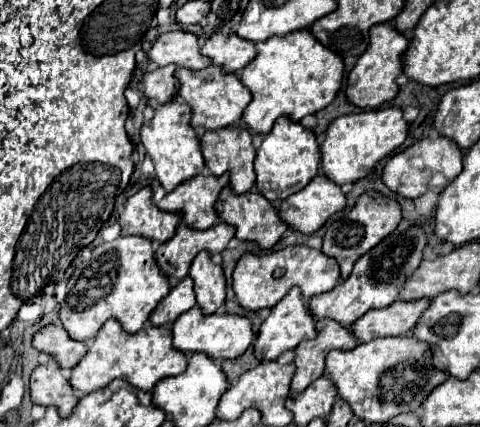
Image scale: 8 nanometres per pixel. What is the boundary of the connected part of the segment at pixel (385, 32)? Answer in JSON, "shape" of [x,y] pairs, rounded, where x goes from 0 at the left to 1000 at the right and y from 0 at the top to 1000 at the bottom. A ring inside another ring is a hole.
{"shape":[[[815,52],[802,56],[781,56],[769,75],[773,98],[769,112],[760,117],[760,126],[744,141],[740,159],[727,169],[727,201],[723,201],[723,230],[740,244],[740,248],[769,248],[769,253],[785,253],[810,234],[819,234],[831,215],[827,201],[827,183],[840,173],[840,126],[848,122],[856,94],[848,84],[835,84],[835,75],[827,75],[827,66],[819,66]]]}

